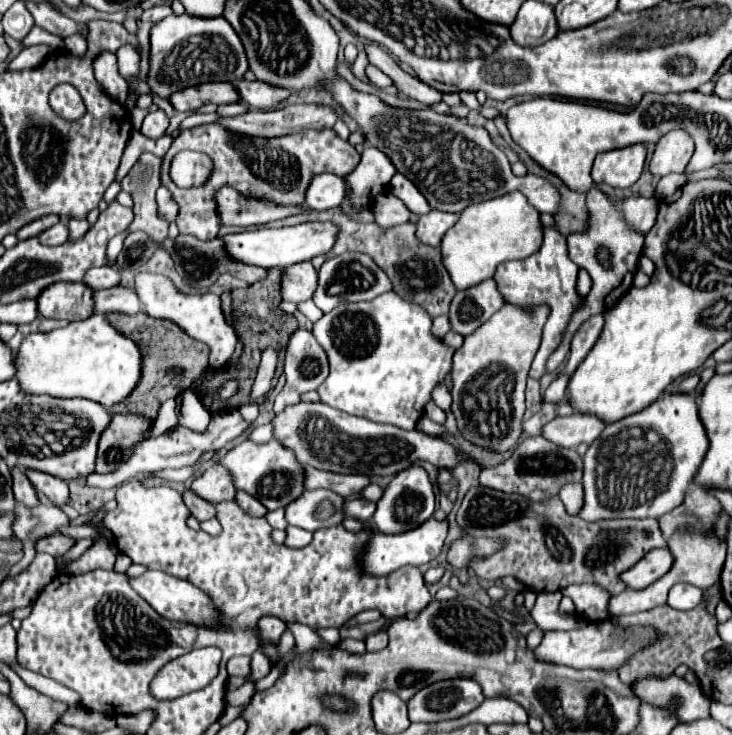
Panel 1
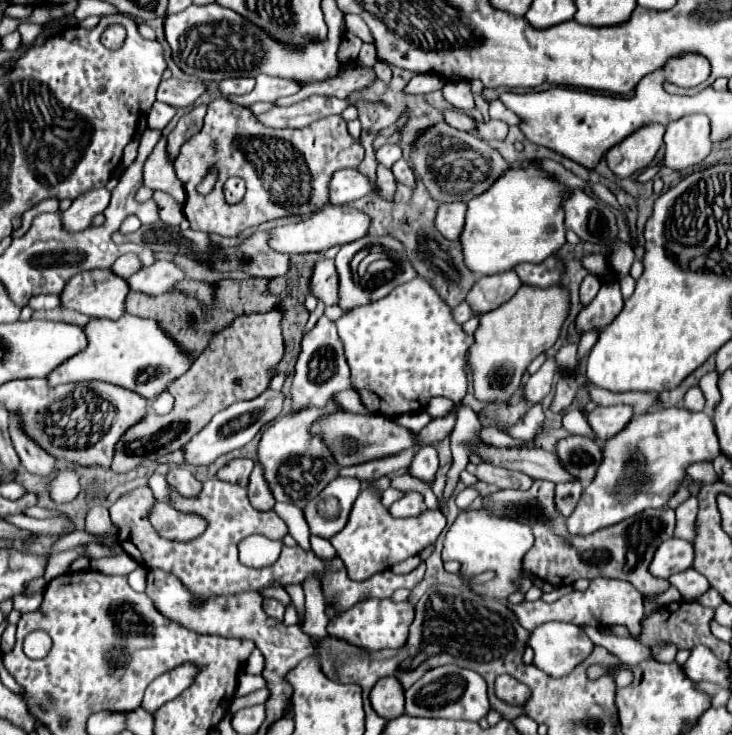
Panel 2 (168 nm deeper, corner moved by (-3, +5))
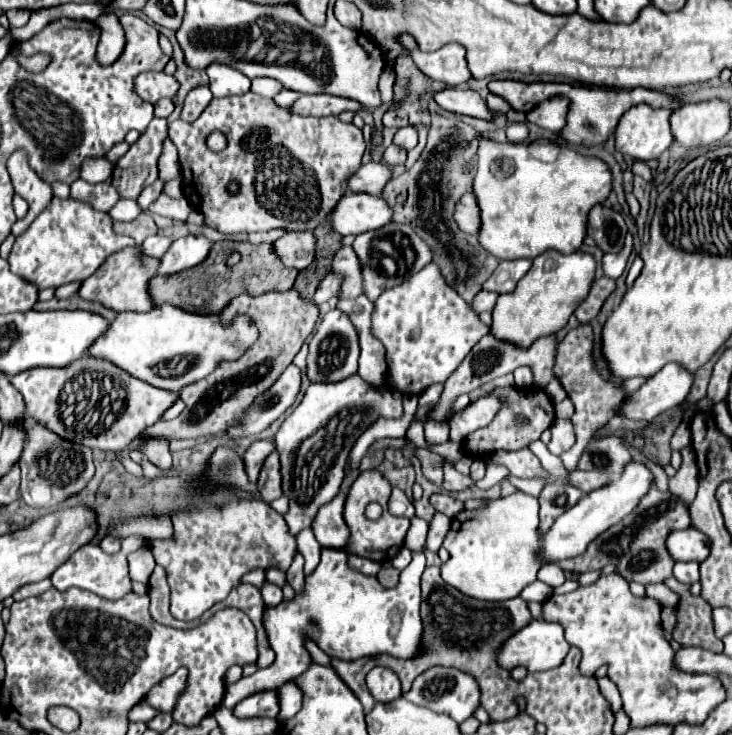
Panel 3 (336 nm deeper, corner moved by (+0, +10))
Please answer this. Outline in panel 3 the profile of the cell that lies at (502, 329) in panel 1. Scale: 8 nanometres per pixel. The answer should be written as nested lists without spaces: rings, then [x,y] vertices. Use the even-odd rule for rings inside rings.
[[[548,250],[534,258],[530,272],[518,282],[516,290],[510,294],[502,294],[492,312],[492,328],[490,332],[496,338],[508,340],[516,346],[528,348],[540,336],[550,336],[562,330],[574,310],[588,296],[588,288],[592,286],[596,274],[596,260],[588,252],[572,252],[562,254],[556,250]]]

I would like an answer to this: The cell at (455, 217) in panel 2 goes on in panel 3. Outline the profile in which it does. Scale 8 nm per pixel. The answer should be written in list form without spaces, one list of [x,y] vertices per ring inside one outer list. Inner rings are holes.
[[[468,192],[462,196],[462,200],[456,204],[454,218],[466,234],[478,234],[480,232],[480,210],[476,204],[476,194]]]

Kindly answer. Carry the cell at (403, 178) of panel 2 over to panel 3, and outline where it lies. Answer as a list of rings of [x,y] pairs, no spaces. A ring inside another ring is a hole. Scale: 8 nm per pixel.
[[[390,144],[386,150],[384,150],[384,162],[390,164],[390,166],[398,166],[398,164],[404,164],[406,162],[406,150],[396,146],[396,144]]]

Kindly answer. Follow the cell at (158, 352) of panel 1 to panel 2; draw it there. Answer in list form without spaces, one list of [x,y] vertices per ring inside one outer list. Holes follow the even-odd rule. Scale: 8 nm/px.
[[[223,279],[217,283],[217,307],[213,309],[205,309],[199,305],[199,301],[181,293],[165,293],[165,295],[149,297],[149,295],[133,291],[127,295],[127,313],[159,321],[161,329],[169,333],[169,337],[175,339],[175,343],[185,353],[191,353],[193,359],[197,359],[199,353],[203,353],[203,349],[209,345],[211,337],[219,329],[225,329],[227,325],[231,325],[235,317],[247,315],[247,313],[265,313],[265,311],[271,311],[279,303],[277,297],[267,293],[267,283],[269,283],[267,279],[245,279],[245,281]]]

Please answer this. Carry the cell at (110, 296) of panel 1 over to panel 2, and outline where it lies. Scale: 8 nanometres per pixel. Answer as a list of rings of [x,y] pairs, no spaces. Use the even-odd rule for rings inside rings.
[[[155,261],[155,265],[131,275],[127,279],[127,285],[131,291],[141,291],[141,293],[147,293],[149,297],[155,297],[183,277],[185,277],[183,271],[175,263]]]

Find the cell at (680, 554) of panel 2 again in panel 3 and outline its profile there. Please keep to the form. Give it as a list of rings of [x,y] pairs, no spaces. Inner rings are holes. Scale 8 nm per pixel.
[[[696,528],[672,532],[666,542],[672,558],[680,562],[688,562],[688,560],[702,562],[708,558],[708,552],[710,552],[708,538],[702,536],[702,532],[696,532]]]

